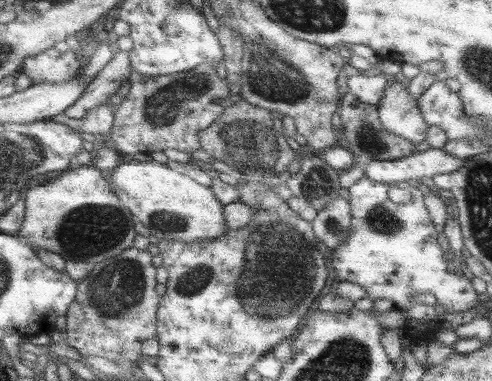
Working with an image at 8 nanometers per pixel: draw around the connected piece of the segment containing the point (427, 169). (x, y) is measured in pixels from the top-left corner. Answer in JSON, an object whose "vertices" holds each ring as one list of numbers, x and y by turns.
{"vertices":[[429,149,401,161,379,161,379,163,373,161,369,163,369,167,363,169,363,175,369,179,375,179,377,183,403,187,411,179,415,181,421,181,425,177,435,179,441,175,457,173,459,169,463,169,463,161,451,157,449,153,441,149]]}

